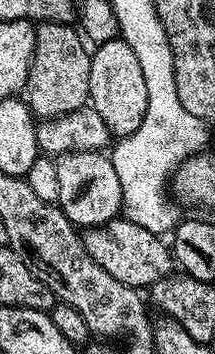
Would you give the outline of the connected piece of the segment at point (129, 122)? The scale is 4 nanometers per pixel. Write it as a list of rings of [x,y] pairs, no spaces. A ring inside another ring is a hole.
[[[121,39],[99,44],[93,50],[90,58],[90,100],[89,104],[94,106],[96,115],[104,119],[108,131],[118,139],[130,137],[140,123],[144,123],[144,115],[148,107],[148,83],[144,83],[144,71],[140,71],[140,59],[136,59],[136,51],[128,47],[128,43]]]

